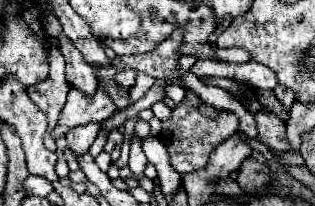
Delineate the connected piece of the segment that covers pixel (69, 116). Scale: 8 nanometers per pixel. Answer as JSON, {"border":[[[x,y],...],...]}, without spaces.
{"border":[[[72,88],[68,92],[66,106],[62,108],[60,118],[52,130],[52,138],[58,140],[80,124],[90,124],[90,122],[102,124],[114,112],[116,112],[116,106],[112,104],[110,96],[102,88],[98,88],[94,100],[86,100],[86,96],[82,96],[82,92]]]}

